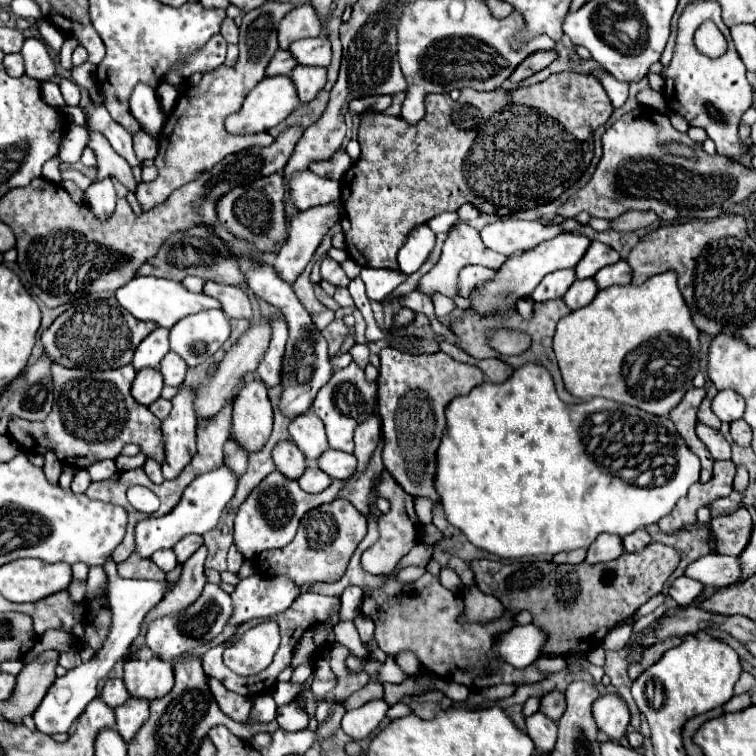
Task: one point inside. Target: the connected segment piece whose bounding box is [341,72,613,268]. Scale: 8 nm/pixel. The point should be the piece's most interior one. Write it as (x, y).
(406, 174)

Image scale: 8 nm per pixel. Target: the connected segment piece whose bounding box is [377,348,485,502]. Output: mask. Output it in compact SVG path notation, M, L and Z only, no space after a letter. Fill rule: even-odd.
M383 348L379 356L377 412L383 422L383 464L391 476L407 480L407 494L427 496L439 502L433 488L433 474L435 452L445 428L443 410L455 396L467 394L471 388L483 384L485 374L477 366L453 360L445 352L413 356L395 348Z

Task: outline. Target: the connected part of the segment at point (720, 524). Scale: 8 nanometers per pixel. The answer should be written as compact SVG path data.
M741 506L733 514L713 518L709 526L715 540L715 546L711 546L711 550L725 556L739 556L739 552L747 546L753 522L747 508Z

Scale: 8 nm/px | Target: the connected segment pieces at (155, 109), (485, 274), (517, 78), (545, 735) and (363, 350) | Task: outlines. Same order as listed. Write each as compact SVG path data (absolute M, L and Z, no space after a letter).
M147 84L135 86L135 92L131 94L131 112L137 118L137 122L143 126L143 130L153 136L157 136L161 132L165 118L167 118L161 112L155 88L151 88Z
M465 266L465 268L461 270L461 274L459 274L459 294L461 294L463 298L467 298L469 290L471 290L475 284L479 284L479 282L489 280L491 274L495 274L495 270L489 270L489 268L485 268L485 266Z
M541 50L541 52L533 52L531 56L527 56L515 70L513 70L513 74L509 76L509 80L513 82L513 84L517 84L517 82L521 82L523 78L527 78L527 76L531 76L531 74L535 74L535 72L539 72L539 70L543 70L545 66L549 66L553 60L555 60L555 52L553 50Z
M535 712L525 720L527 734L535 742L537 754L551 754L557 744L557 724L553 720L547 720L541 712Z
M355 344L349 352L351 352L353 360L355 360L361 368L365 368L365 366L369 364L369 346L367 346L367 344Z

